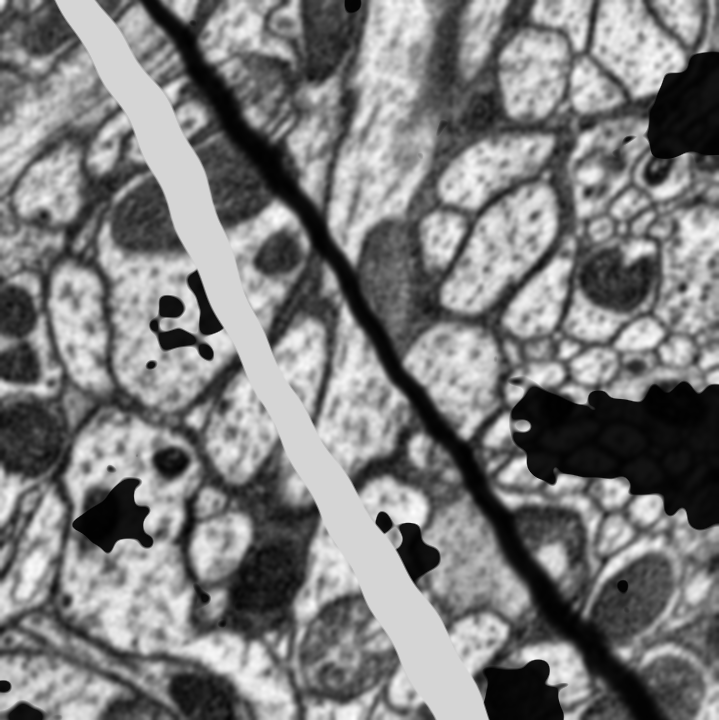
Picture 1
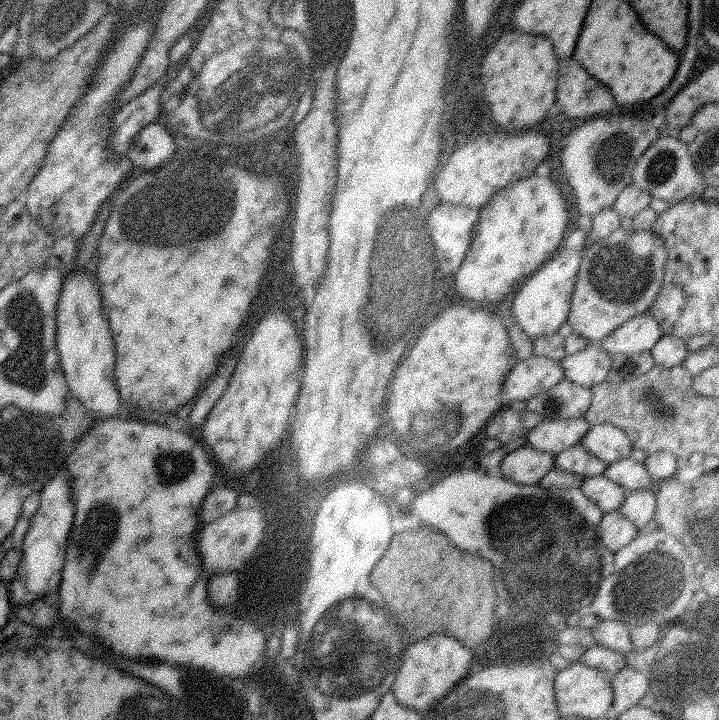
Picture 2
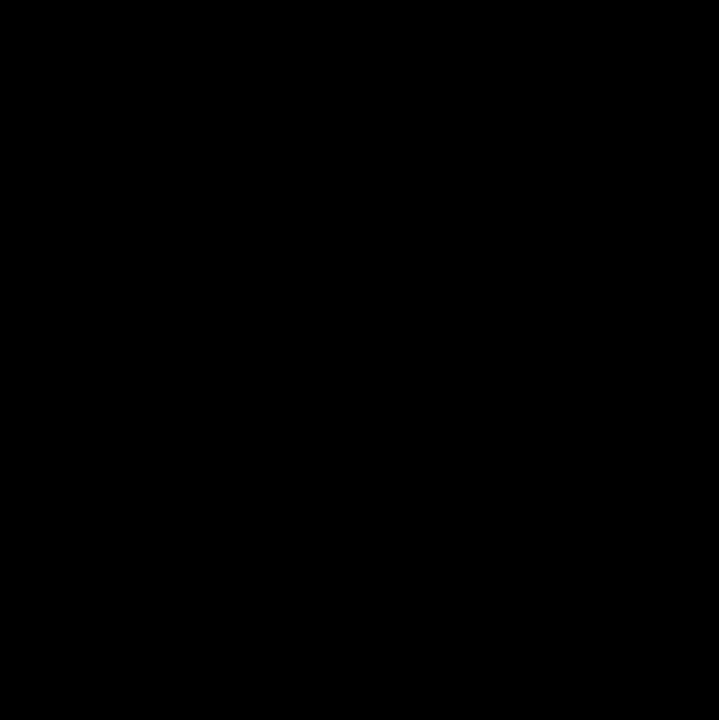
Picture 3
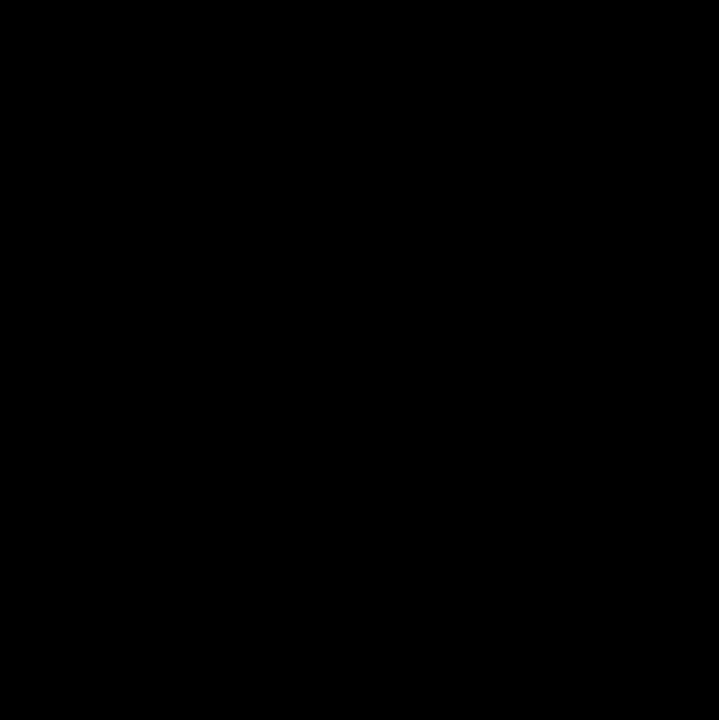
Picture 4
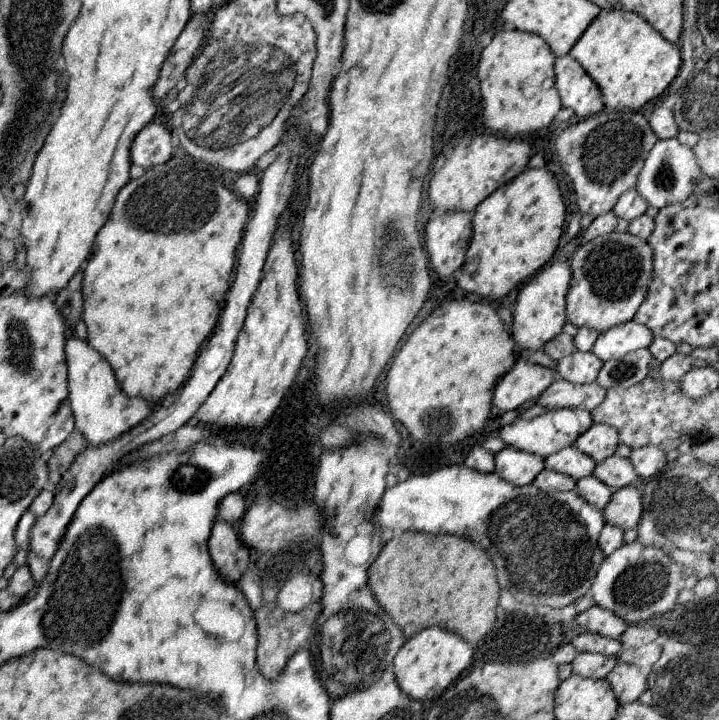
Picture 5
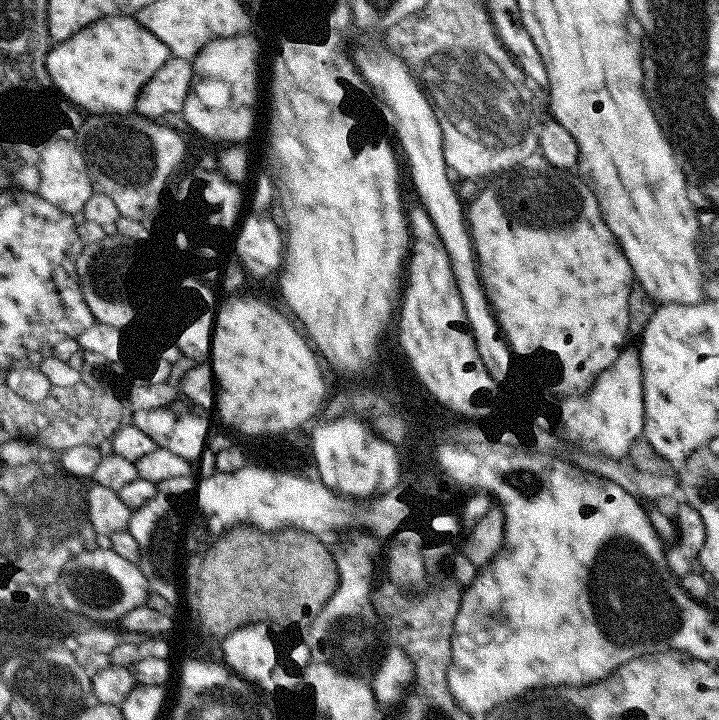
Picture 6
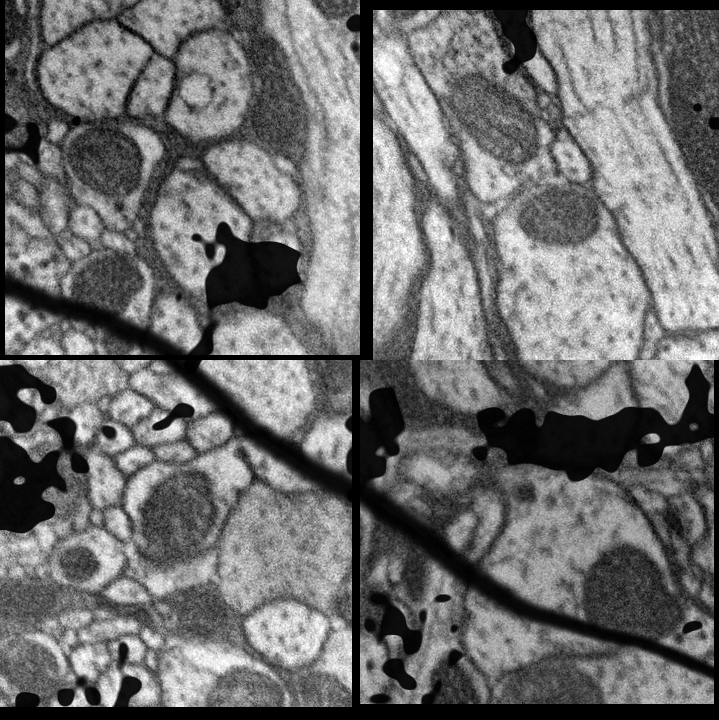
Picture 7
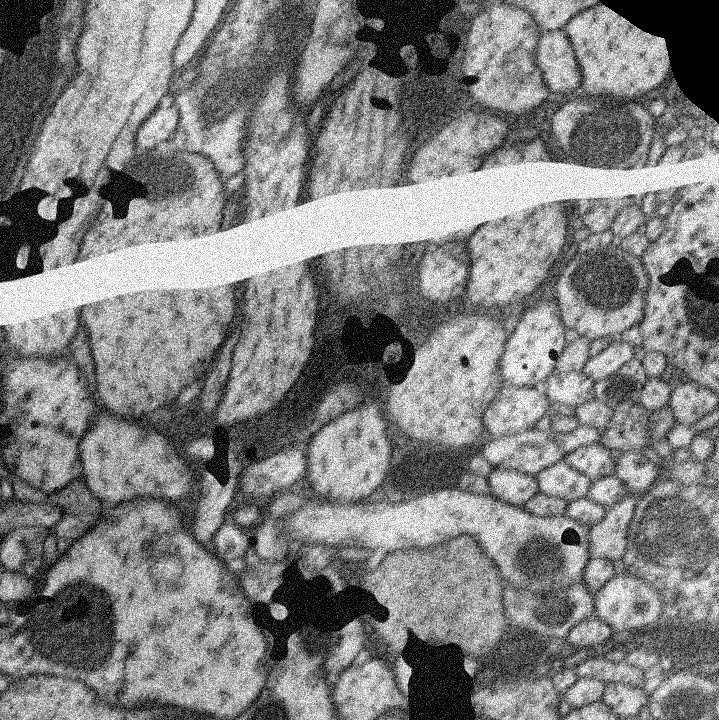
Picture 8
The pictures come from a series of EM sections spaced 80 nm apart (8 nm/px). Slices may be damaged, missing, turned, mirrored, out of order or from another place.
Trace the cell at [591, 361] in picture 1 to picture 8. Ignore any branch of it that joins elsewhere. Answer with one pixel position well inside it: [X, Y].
[570, 389]

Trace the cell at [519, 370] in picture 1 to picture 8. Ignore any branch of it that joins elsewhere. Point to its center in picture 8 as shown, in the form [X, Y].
[514, 410]

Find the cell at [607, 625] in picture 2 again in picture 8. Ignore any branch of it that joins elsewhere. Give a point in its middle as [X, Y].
[592, 632]

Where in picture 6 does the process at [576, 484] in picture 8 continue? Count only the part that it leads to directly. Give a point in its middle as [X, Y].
[159, 465]

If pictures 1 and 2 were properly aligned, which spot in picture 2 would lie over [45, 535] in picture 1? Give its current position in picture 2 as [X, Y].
[48, 536]

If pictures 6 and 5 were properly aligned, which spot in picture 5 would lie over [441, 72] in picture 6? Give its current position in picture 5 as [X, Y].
[271, 73]

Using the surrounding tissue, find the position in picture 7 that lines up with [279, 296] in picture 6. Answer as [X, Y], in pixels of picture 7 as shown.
[289, 310]

